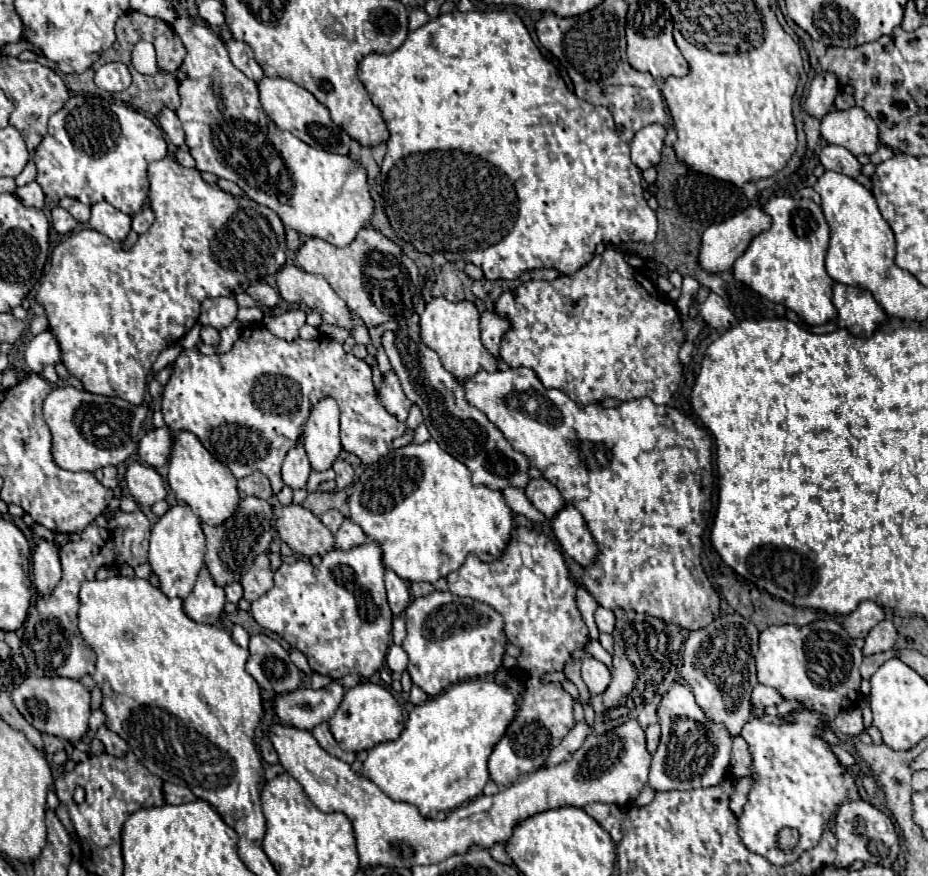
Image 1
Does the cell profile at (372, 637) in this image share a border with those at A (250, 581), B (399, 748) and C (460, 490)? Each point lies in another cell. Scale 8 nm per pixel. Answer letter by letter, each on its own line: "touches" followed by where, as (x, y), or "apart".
A: touches (267, 590)
B: apart
C: touches (382, 550)

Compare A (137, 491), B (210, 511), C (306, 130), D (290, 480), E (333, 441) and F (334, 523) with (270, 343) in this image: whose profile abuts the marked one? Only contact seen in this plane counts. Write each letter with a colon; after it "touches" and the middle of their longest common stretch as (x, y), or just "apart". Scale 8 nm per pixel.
A: apart
B: touches (207, 450)
C: apart
D: touches (283, 460)
E: touches (339, 418)
F: apart

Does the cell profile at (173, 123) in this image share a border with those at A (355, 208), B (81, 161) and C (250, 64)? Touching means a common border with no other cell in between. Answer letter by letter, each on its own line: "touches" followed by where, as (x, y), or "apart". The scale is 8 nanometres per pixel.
A: touches (180, 126)
B: touches (162, 130)
C: apart

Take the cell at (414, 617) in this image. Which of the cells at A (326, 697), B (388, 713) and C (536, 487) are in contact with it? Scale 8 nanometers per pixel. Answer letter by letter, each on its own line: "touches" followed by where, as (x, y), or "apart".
A: apart
B: apart
C: apart

